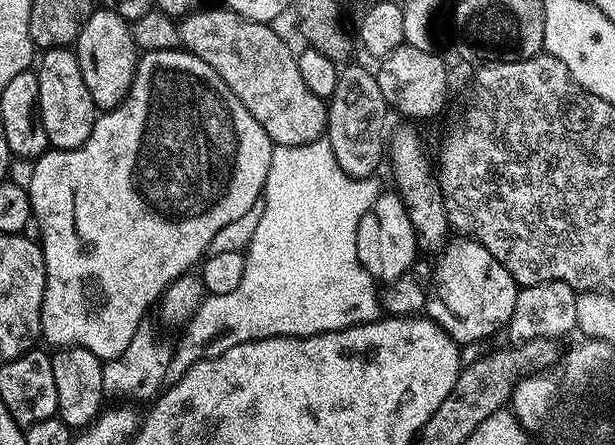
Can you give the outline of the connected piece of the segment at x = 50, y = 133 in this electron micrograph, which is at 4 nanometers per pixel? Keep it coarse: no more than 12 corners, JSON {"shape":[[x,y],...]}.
{"shape":[[77,53],[37,59],[38,114],[50,146],[90,139],[96,107]]}

